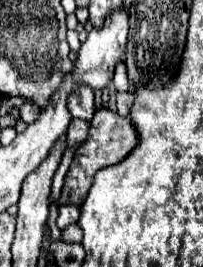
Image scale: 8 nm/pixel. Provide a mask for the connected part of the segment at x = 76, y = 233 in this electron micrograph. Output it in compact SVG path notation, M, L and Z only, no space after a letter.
M78 224L66 226L60 234L62 234L64 242L82 242L82 228Z

